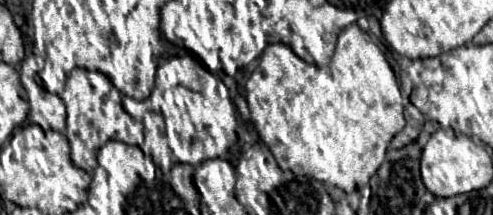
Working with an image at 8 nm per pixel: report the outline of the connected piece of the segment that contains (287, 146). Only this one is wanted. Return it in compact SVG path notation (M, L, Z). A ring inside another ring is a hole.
M356 23L340 33L331 68L334 71L328 67L308 65L284 43L268 45L256 71L245 84L245 98L254 129L268 145L282 170L290 170L294 175L306 175L352 193L370 181L382 165L392 137L404 129L402 95L384 53Z

